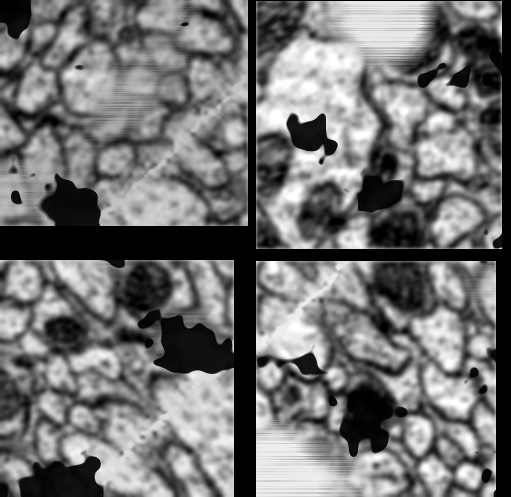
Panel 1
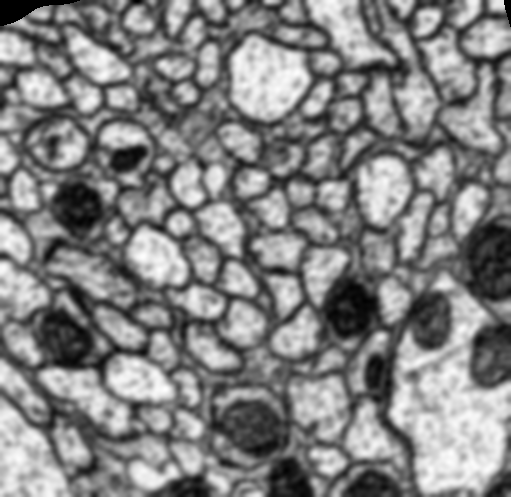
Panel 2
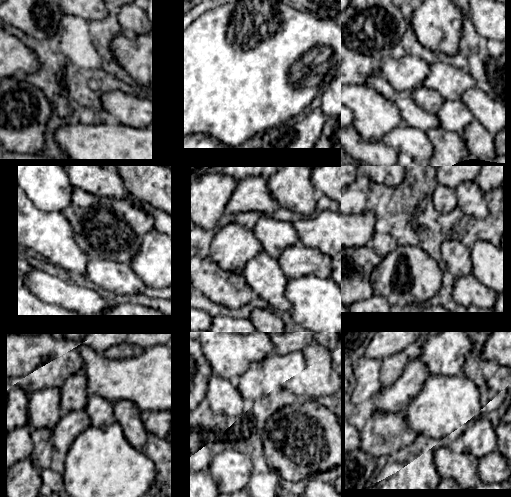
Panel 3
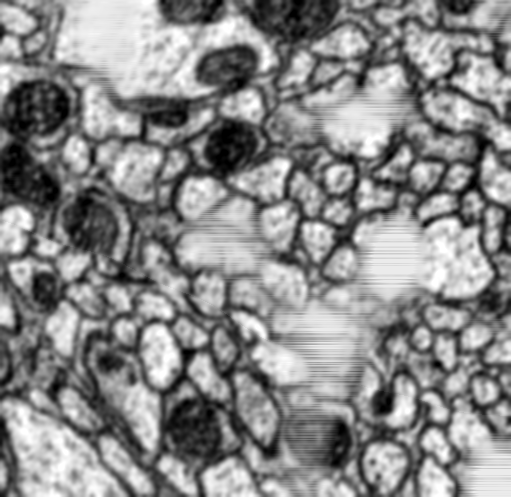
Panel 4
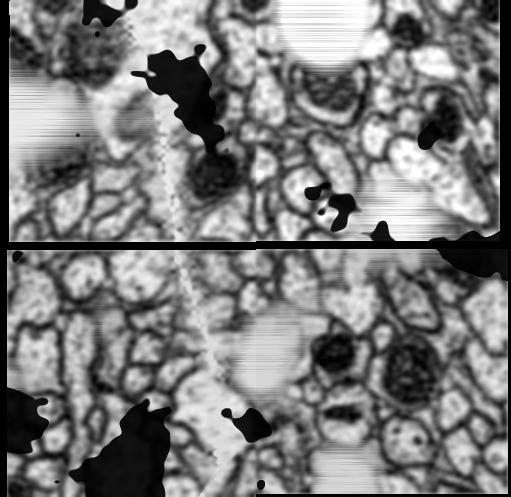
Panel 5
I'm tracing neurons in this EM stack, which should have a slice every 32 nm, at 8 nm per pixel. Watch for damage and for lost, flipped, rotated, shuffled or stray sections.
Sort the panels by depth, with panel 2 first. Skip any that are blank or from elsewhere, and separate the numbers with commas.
2, 1, 3, 4, 5

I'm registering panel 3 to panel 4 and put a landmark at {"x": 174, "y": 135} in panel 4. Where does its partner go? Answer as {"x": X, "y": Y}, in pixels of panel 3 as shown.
{"x": 303, "y": 336}

